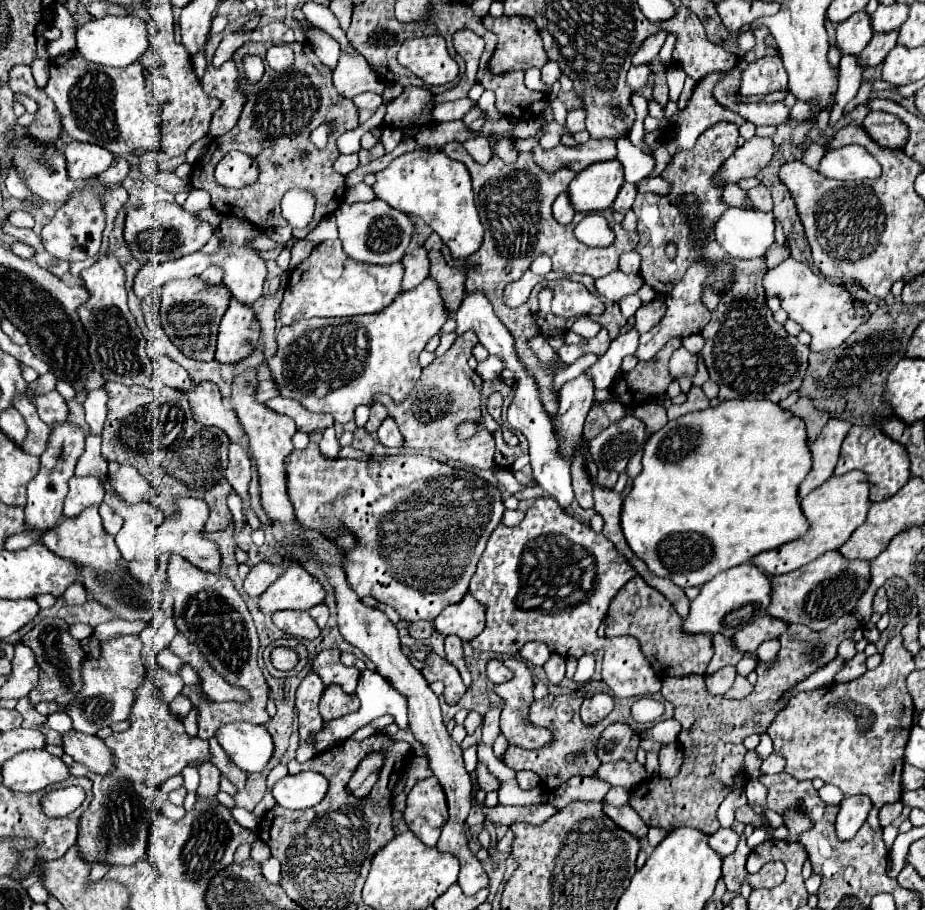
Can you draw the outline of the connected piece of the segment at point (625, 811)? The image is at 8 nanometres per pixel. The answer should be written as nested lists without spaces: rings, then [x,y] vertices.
[[[604,802],[604,808],[602,808],[602,810],[604,810],[604,814],[606,814],[610,820],[614,820],[614,824],[616,824],[618,828],[624,828],[624,830],[630,832],[634,838],[646,836],[648,826],[640,820],[640,816],[636,814],[634,808],[630,808],[630,806],[620,806],[620,808],[616,808],[616,806]]]

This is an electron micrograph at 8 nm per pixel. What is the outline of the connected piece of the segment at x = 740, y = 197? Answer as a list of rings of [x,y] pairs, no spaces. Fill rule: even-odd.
[[[727,184],[723,193],[723,201],[730,207],[755,209],[748,201],[746,192],[737,184]]]

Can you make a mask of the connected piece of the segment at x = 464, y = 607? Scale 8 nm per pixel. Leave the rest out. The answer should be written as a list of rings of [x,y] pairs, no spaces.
[[[468,592],[460,604],[448,606],[436,620],[434,628],[444,636],[458,636],[462,642],[470,642],[484,630],[484,610],[476,600],[472,600],[472,594]]]

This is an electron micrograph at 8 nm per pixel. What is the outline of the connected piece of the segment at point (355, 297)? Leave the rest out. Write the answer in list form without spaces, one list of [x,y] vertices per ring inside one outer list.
[[[326,240],[318,244],[314,252],[290,274],[278,314],[284,326],[290,326],[300,318],[374,314],[392,304],[392,300],[400,294],[402,276],[404,266],[400,262],[388,266],[356,262],[344,254],[340,240]]]

